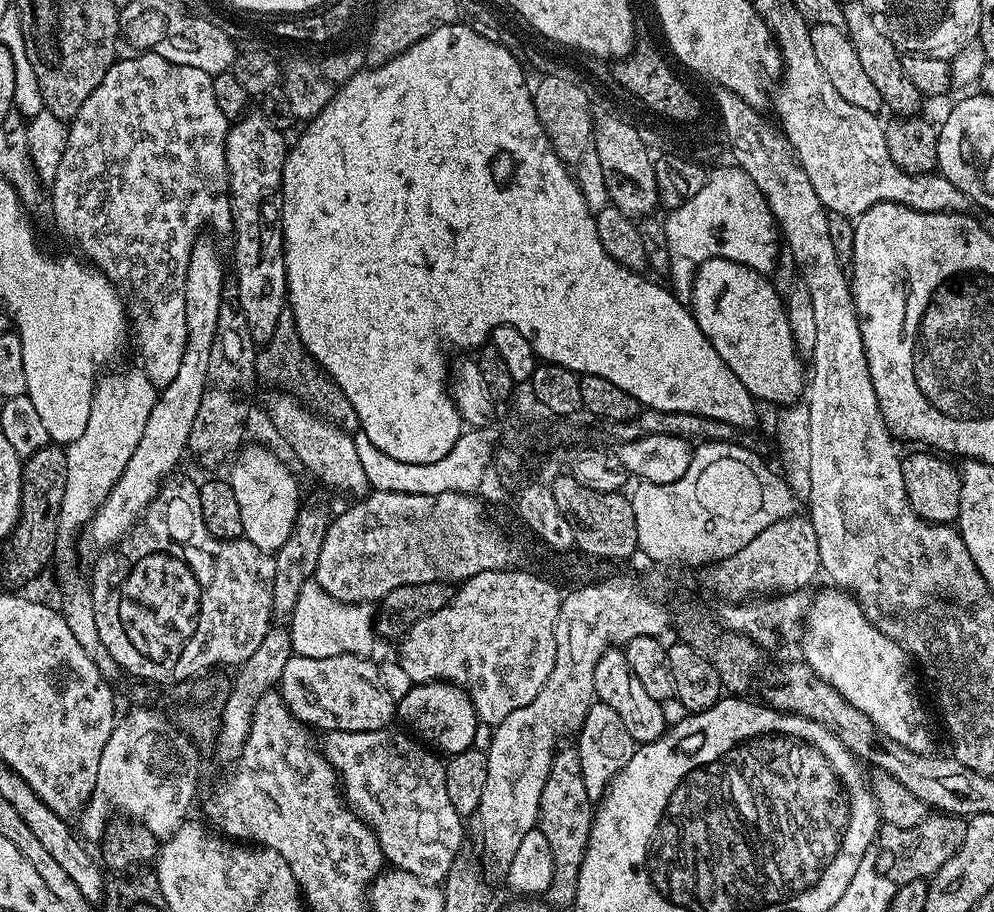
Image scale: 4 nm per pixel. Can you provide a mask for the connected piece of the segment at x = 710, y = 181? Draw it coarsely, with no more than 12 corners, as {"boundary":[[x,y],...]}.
{"boundary":[[745,169],[709,171],[663,221],[671,278],[706,257],[761,274],[778,228]]}

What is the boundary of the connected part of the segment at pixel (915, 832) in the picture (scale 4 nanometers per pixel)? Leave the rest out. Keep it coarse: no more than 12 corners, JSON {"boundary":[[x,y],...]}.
{"boundary":[[928,814],[892,828],[876,867],[897,886],[928,880],[962,846],[966,823]]}

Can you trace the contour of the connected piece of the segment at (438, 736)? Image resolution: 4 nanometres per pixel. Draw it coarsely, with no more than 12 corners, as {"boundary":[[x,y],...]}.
{"boundary":[[413,683],[398,716],[447,754],[477,743],[478,717],[456,684]]}

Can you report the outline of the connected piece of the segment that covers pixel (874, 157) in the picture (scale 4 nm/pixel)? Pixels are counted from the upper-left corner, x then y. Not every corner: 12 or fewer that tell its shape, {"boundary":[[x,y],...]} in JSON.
{"boundary":[[784,54],[783,135],[828,212],[882,202],[968,212],[932,172],[896,166],[881,117],[811,55]]}

